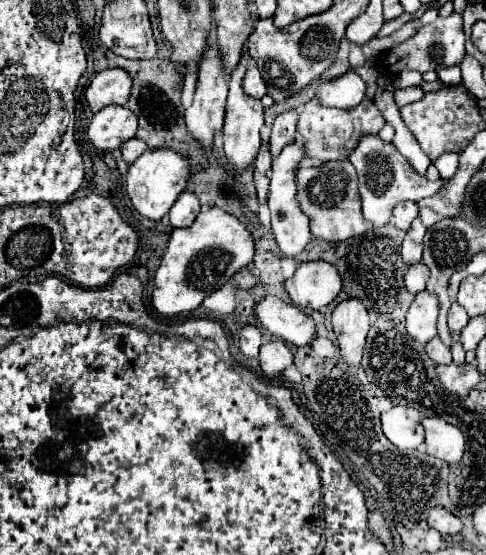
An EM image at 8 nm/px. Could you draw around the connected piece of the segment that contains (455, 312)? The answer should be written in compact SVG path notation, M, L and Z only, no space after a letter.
M453 303L451 309L449 309L449 315L447 315L447 321L449 321L449 329L461 331L467 325L469 315L467 315L467 311L459 303Z

